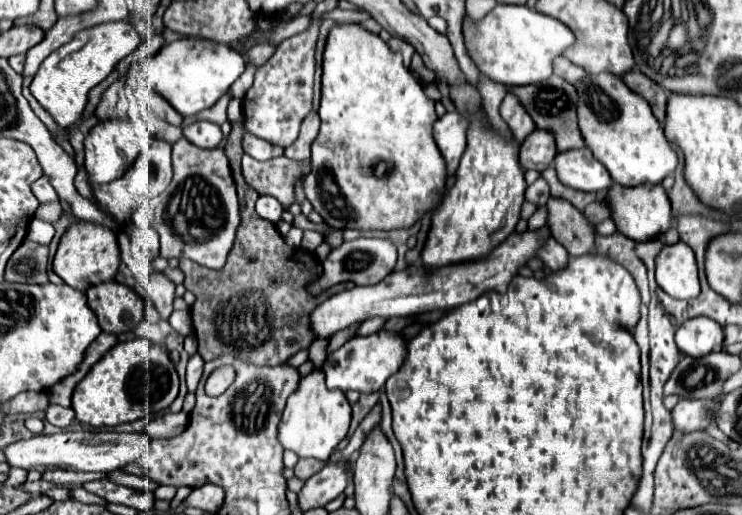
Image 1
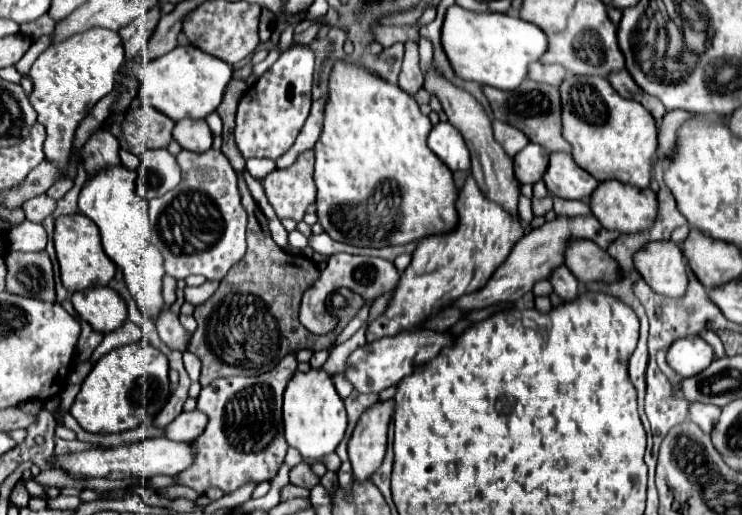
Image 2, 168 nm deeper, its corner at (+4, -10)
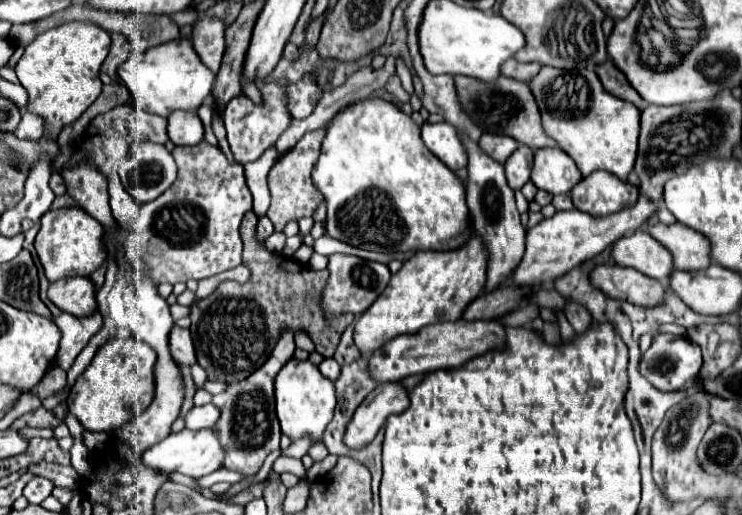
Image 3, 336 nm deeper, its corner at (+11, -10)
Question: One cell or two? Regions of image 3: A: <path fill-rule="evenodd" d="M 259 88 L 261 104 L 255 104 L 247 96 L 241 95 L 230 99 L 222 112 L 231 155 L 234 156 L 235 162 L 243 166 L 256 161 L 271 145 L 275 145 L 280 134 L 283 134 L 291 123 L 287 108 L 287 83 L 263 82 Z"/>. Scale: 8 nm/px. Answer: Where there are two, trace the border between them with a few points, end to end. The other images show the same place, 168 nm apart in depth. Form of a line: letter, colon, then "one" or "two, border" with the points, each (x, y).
A: one

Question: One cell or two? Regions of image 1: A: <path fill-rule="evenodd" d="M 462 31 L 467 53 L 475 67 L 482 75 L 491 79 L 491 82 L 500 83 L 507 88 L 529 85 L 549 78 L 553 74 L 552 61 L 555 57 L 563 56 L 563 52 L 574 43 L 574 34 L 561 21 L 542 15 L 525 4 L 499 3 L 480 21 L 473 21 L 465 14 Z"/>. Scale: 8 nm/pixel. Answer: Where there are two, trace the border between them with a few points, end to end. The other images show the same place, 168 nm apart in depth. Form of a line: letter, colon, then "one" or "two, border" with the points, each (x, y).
A: one

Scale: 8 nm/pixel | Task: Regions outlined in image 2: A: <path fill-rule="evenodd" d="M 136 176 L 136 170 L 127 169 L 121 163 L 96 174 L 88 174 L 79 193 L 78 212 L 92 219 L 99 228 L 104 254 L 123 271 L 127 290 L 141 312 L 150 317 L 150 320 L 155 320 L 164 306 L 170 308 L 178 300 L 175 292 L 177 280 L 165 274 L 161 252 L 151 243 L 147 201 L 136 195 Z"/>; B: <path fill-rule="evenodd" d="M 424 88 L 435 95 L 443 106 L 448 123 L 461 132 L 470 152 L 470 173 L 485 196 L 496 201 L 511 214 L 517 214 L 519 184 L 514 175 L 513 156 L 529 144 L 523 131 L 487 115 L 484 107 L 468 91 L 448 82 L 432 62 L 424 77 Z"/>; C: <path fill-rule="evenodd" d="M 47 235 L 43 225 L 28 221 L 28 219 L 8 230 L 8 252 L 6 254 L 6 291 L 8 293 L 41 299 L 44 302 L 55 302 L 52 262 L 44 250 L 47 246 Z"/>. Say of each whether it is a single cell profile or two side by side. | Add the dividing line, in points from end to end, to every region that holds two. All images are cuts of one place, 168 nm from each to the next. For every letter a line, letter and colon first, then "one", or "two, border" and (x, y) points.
A: two, border (165, 274), (160, 280), (160, 293), (163, 297), (164, 305)
B: two, border (492, 117), (492, 135), (496, 142), (512, 157)
C: two, border (8, 250), (26, 251), (43, 250)

